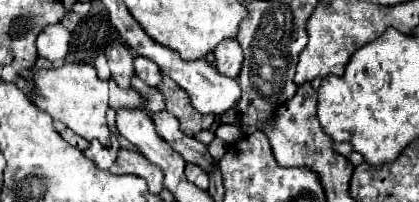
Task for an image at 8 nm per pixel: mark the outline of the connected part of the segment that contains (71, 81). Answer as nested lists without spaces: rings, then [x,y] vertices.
[[[63,64],[61,68],[35,70],[35,98],[33,104],[45,110],[51,118],[63,122],[67,128],[75,130],[85,140],[97,138],[101,144],[109,146],[109,128],[107,128],[107,110],[109,110],[109,86],[107,80],[97,76],[95,66],[91,64]]]

